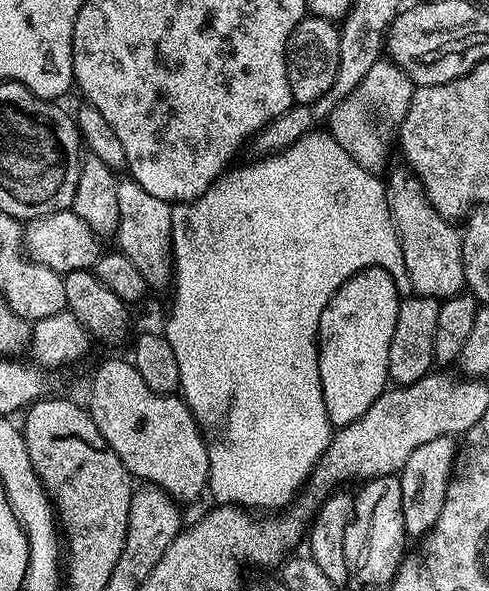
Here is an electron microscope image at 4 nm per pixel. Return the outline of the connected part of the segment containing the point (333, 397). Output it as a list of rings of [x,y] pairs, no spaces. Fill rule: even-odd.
[[[363,269],[351,276],[343,286],[335,292],[333,299],[321,311],[319,320],[319,382],[325,399],[325,411],[329,415],[332,426],[342,427],[353,423],[353,419],[361,419],[369,407],[388,388],[389,378],[389,343],[393,339],[393,327],[397,327],[397,311],[401,298],[395,280],[384,269]]]

